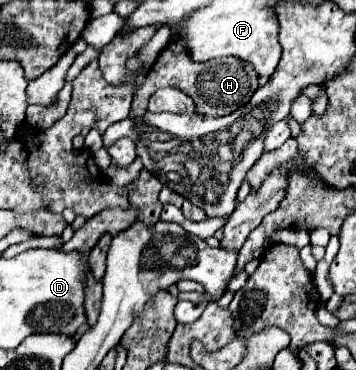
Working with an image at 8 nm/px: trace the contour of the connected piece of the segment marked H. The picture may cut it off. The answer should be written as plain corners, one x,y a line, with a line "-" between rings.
169,43
161,51
161,55
153,63
153,67
149,69
139,91
135,91
129,117
145,115
149,97
157,89
163,89
163,87
175,87
175,89
187,93
193,99
197,113
211,115
211,117
223,117
223,115
229,115
229,113
237,111
239,107
243,107
251,99
251,95
259,89
259,83
257,83
257,73
253,71
253,67
249,67
249,63
245,63
241,59
225,57
225,59
213,59
209,63
189,63
189,55
185,55
185,51
181,51
181,47
177,47
177,43

